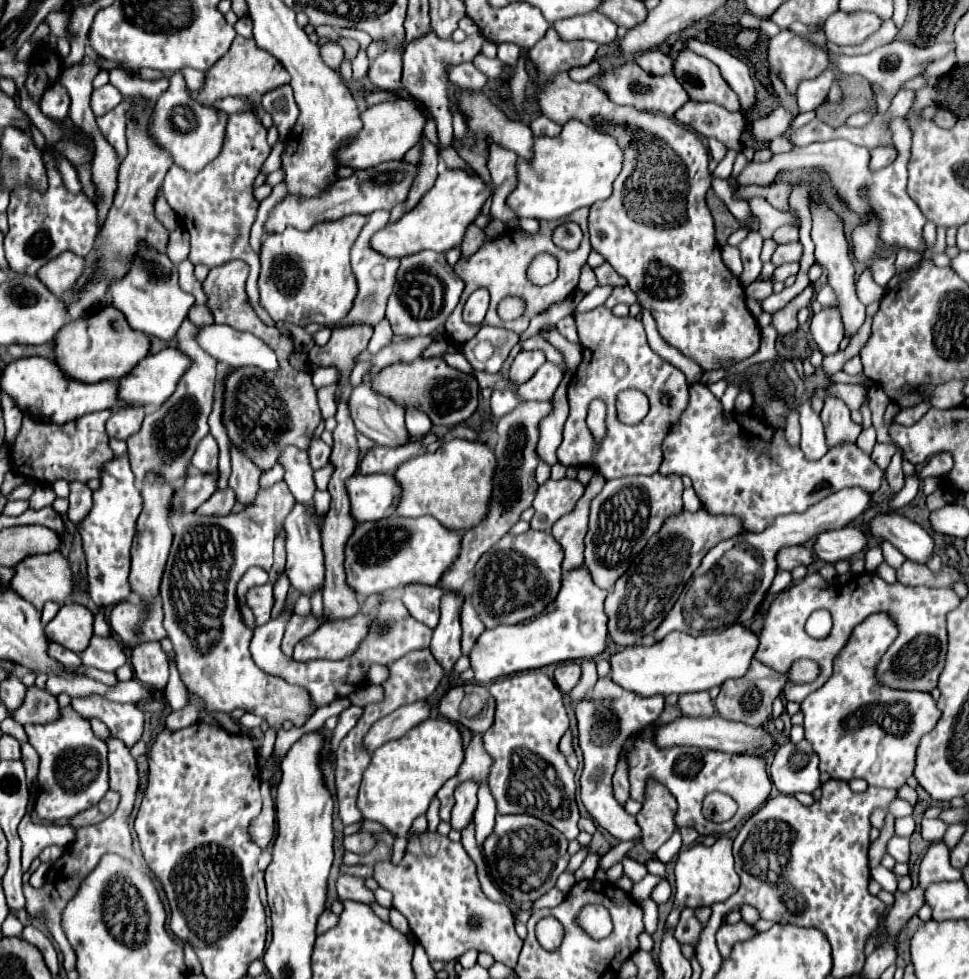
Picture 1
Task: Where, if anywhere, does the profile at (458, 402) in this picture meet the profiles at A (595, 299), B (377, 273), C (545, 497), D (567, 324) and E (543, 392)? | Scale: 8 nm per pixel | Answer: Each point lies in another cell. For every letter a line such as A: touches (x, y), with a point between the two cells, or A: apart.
A: apart
B: apart
C: apart
D: apart
E: apart

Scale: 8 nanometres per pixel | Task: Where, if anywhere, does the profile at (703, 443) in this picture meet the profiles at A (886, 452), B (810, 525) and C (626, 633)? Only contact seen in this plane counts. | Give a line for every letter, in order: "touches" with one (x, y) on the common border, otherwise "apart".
A: touches (875, 463)
B: touches (810, 506)
C: touches (725, 515)

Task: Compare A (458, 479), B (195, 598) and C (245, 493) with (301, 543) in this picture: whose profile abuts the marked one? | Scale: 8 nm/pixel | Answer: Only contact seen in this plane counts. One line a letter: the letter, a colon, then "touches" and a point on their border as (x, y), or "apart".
A: apart
B: touches (286, 514)
C: apart

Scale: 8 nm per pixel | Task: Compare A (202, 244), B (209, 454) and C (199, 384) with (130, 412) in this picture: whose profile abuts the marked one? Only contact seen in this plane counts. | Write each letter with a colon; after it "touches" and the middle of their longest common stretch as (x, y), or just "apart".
A: apart
B: apart
C: touches (139, 427)

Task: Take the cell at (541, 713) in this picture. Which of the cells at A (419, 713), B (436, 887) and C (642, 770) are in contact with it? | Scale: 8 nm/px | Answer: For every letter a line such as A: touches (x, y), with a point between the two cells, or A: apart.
A: apart
B: apart
C: apart

